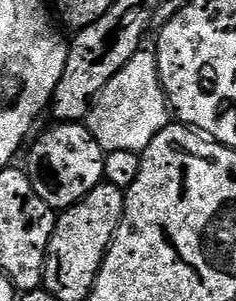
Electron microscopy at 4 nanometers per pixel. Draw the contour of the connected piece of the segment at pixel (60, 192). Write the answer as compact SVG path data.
M59 122L54 125L32 144L27 154L25 173L33 184L33 192L37 192L37 196L41 196L41 200L45 200L51 210L62 212L76 206L104 181L105 152L86 125L78 122Z

